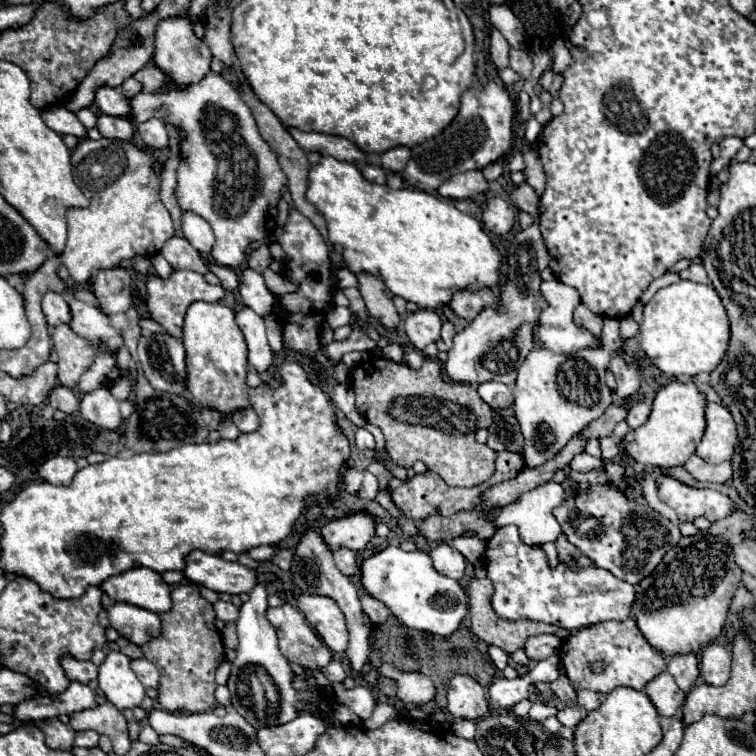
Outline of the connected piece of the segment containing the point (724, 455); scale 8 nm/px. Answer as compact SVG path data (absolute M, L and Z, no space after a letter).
M714 402L706 404L706 430L702 442L696 446L696 454L708 464L720 464L732 458L738 444L736 424L732 414Z

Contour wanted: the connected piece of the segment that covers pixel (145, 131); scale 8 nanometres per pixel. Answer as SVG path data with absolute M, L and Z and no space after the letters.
M146 120L144 124L138 124L138 134L140 134L140 140L144 142L146 148L154 150L154 148L166 148L168 146L168 134L166 134L166 128L164 128L164 122L162 120Z

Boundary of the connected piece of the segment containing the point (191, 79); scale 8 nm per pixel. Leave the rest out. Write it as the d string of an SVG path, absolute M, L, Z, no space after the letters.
M168 18L158 24L154 64L166 76L166 88L188 88L188 84L198 84L210 72L210 62L212 54L208 46L194 36L188 18Z

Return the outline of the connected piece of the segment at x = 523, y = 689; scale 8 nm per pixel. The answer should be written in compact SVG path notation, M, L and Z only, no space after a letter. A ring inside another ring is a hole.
M518 676L514 680L500 678L490 684L488 694L496 708L512 708L514 704L530 698L530 684L528 676Z

